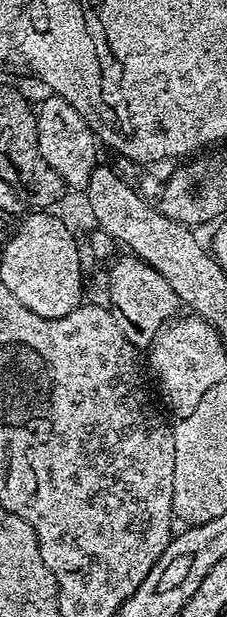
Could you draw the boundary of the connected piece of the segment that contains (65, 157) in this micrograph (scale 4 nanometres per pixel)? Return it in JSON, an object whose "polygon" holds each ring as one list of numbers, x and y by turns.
{"polygon":[[47,94,47,97,40,102,39,108,34,109,35,125,37,126,37,146,41,146,41,158,53,166,63,179,64,185,71,190,86,189,90,175,93,174,99,152,100,145,95,139,95,131,65,102,65,98,54,94]]}

